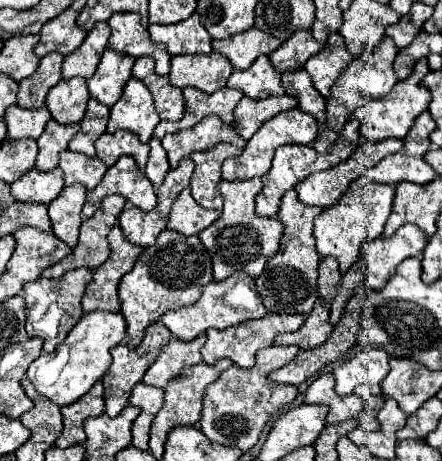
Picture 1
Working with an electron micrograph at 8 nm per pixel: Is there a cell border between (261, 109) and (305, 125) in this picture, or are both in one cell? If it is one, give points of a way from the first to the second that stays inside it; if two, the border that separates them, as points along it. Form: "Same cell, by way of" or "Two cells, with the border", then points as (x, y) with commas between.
Two cells, with the border (247, 141), (253, 137), (253, 134), (267, 120), (281, 112), (298, 107)

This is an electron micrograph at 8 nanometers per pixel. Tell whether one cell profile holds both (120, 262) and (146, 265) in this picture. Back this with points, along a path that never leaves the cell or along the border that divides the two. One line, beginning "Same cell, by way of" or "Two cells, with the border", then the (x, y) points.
Two cells, with the border (120, 312), (119, 282), (121, 282), (121, 278), (127, 272), (133, 269), (144, 247)

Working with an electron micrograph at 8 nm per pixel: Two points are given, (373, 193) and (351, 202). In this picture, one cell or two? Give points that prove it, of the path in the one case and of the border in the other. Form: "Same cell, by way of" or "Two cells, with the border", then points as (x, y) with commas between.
Same cell, by way of (360, 192)

